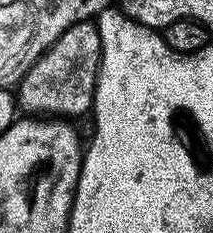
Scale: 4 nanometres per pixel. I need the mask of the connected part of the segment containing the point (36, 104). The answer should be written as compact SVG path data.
M91 21L74 23L26 68L27 72L22 72L23 80L17 90L18 110L31 115L44 113L51 117L73 117L71 115L83 115L86 111L88 114L95 101L102 56L98 26Z

